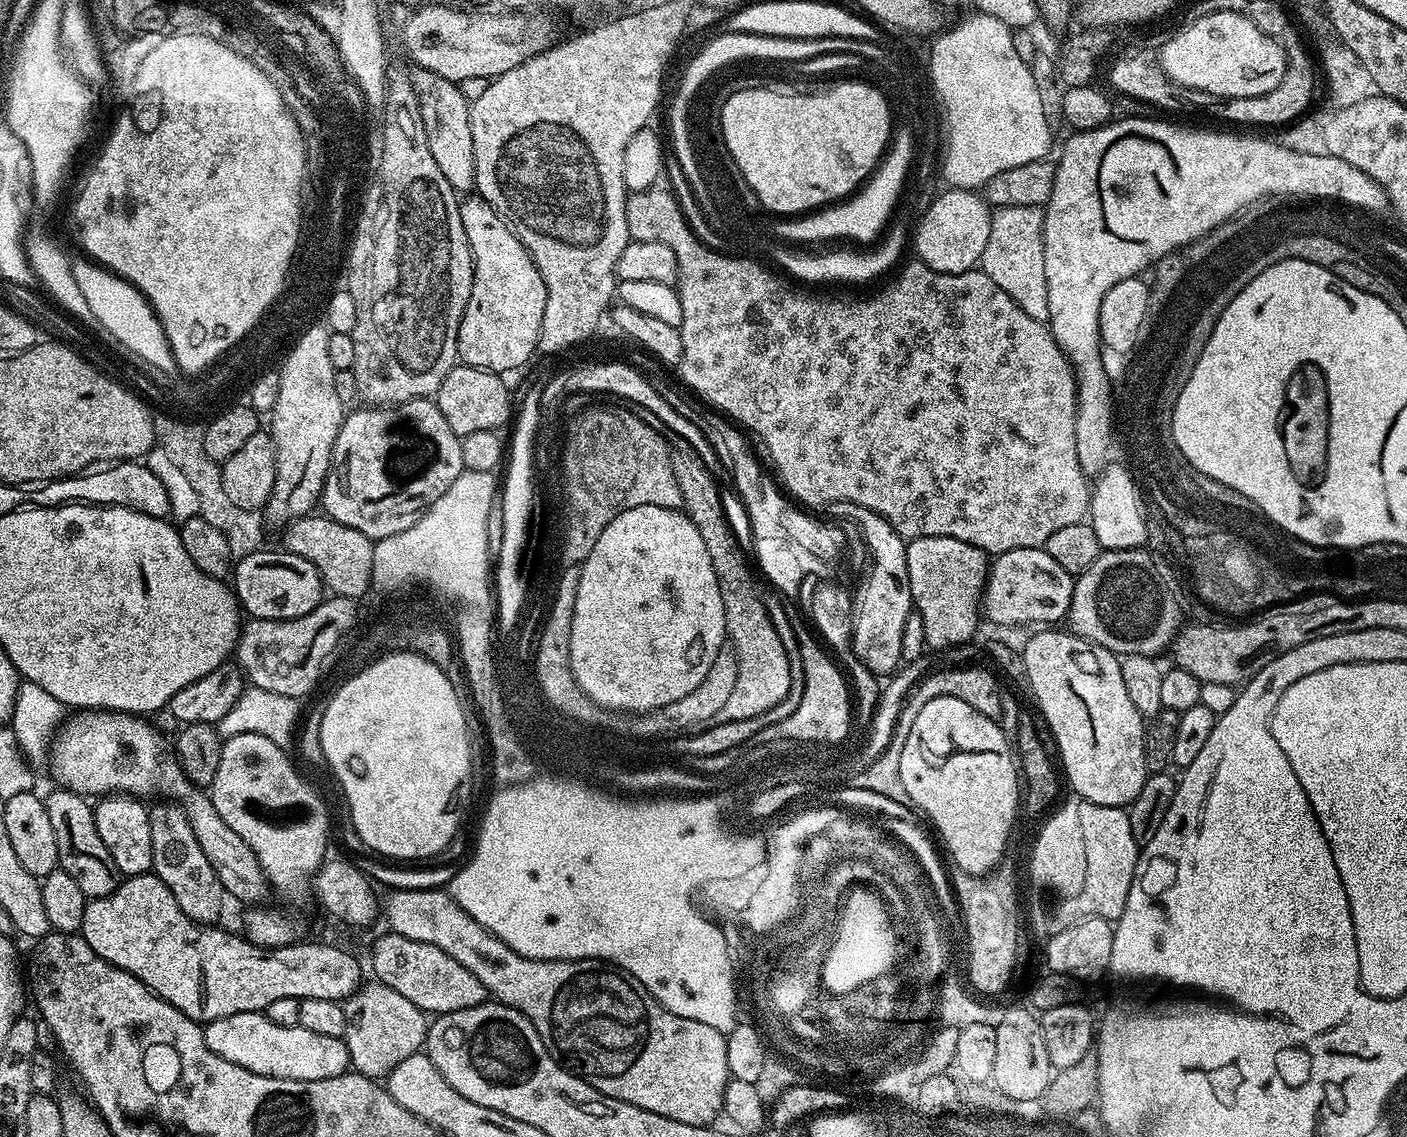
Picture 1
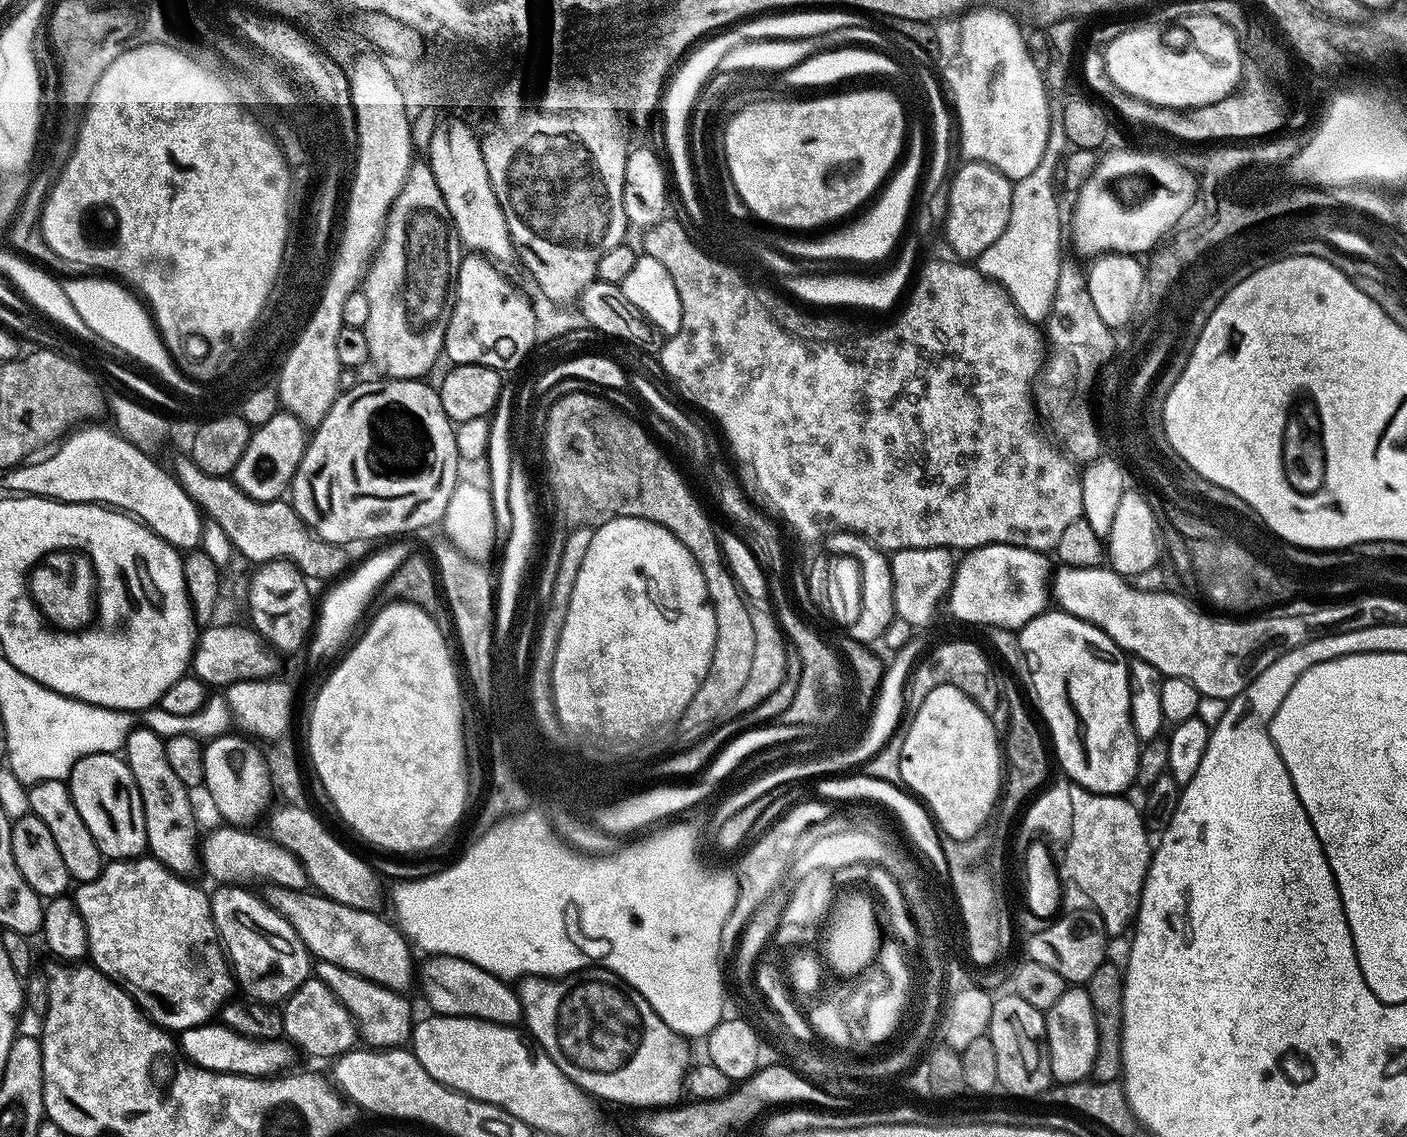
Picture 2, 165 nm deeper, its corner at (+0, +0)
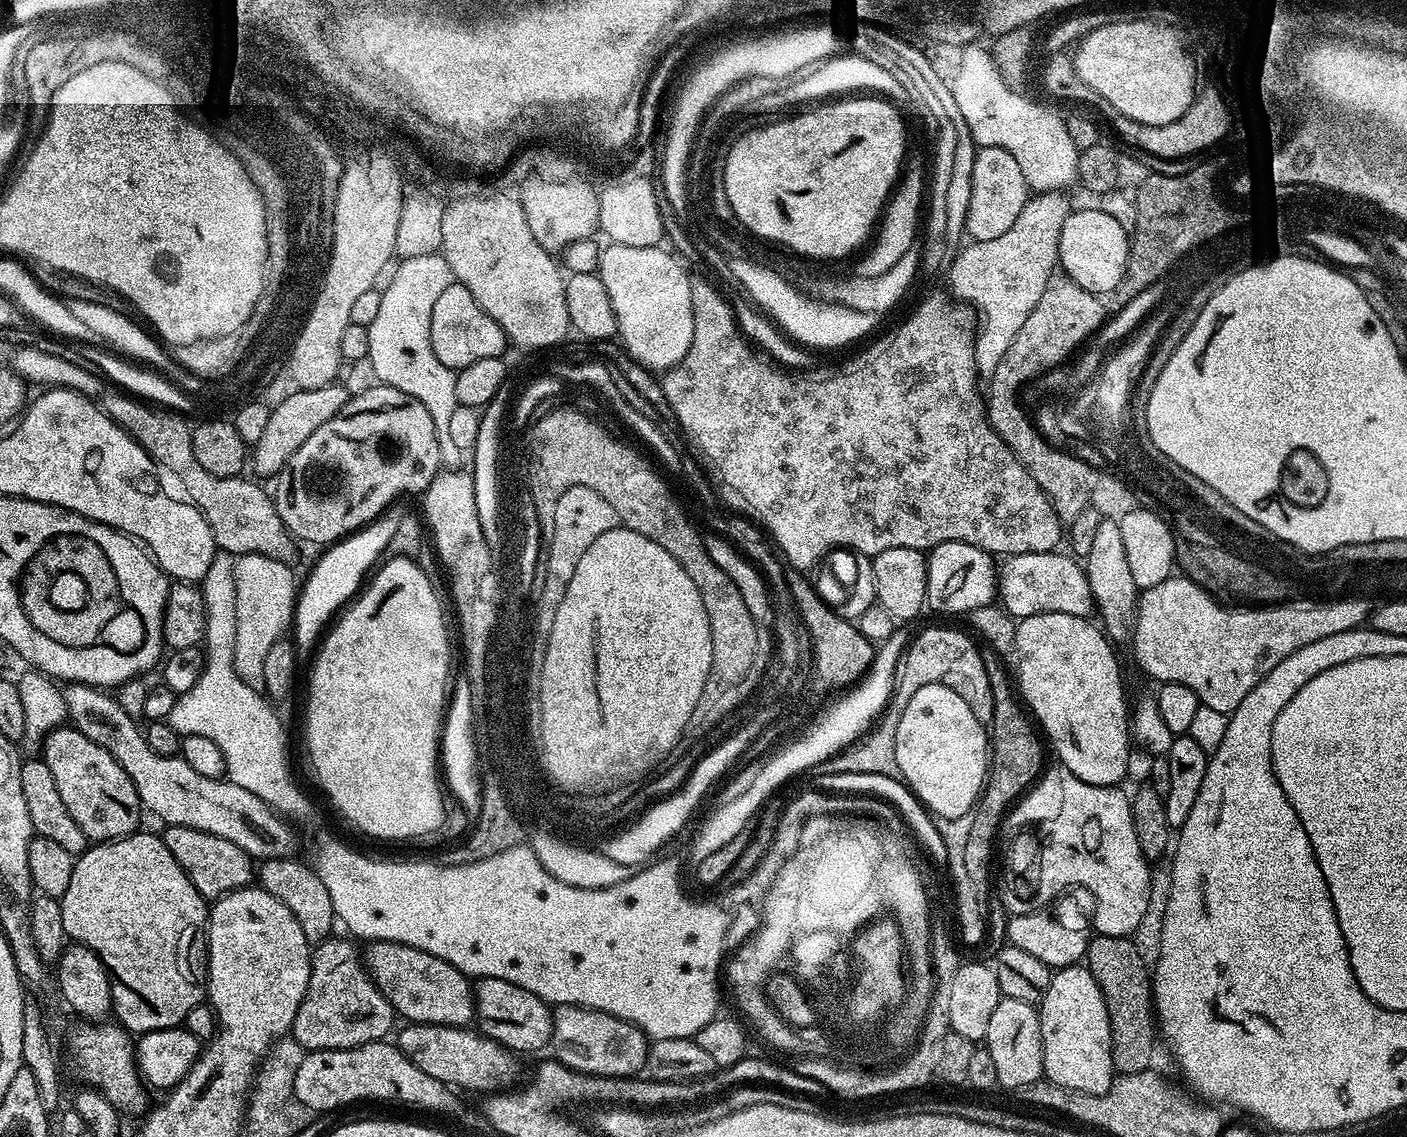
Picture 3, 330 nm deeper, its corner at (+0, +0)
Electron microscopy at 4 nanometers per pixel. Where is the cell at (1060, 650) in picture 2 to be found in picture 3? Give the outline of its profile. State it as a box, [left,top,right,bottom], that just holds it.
[1014,612,1130,786]

